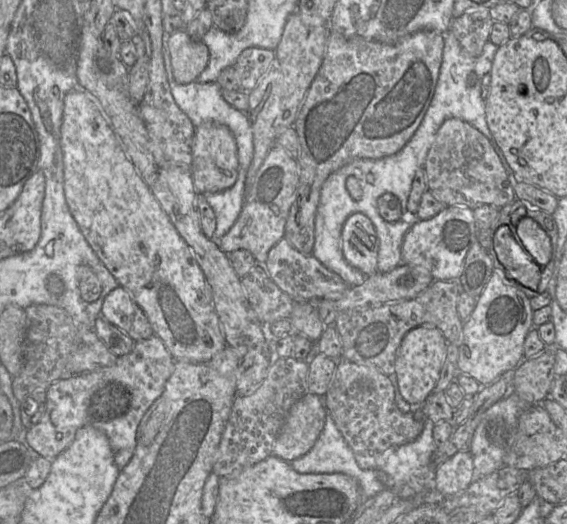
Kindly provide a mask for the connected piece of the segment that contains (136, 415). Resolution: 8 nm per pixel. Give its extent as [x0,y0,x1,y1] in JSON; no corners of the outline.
[24,334,175,470]

